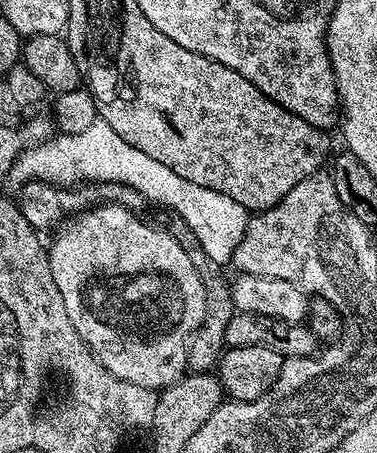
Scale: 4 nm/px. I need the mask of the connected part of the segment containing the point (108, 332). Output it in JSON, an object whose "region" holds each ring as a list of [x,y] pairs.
{"region":[[[100,205],[98,209],[88,209],[85,213],[72,216],[62,226],[64,229],[56,235],[55,242],[49,245],[47,258],[53,271],[53,283],[57,283],[61,299],[65,299],[65,311],[69,311],[69,319],[73,327],[77,327],[77,335],[81,335],[81,339],[90,347],[95,358],[117,379],[125,379],[125,383],[137,383],[137,387],[162,391],[184,376],[187,369],[187,346],[207,314],[207,292],[201,275],[197,275],[197,267],[193,267],[189,255],[185,255],[181,243],[177,243],[177,239],[173,239],[173,235],[167,232],[166,228],[154,229],[153,226],[146,225],[135,217],[138,216],[132,210],[120,205]]]}

